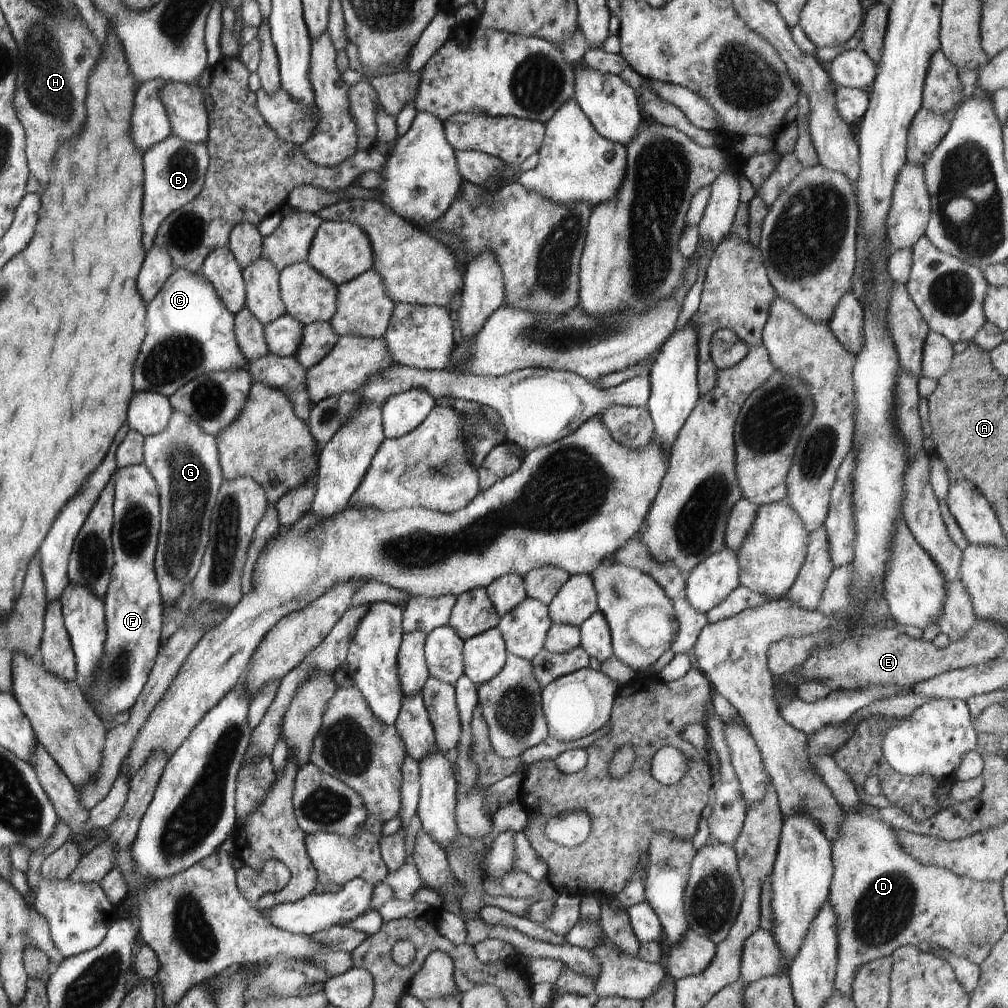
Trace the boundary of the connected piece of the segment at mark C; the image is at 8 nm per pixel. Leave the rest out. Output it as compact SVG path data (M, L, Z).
M186 269L174 270L150 302L144 362L140 362L138 354L138 362L134 364L134 390L154 391L171 397L188 381L209 372L226 369L246 369L249 372L249 362L235 341L234 321L235 316L225 307L214 287L204 277Z

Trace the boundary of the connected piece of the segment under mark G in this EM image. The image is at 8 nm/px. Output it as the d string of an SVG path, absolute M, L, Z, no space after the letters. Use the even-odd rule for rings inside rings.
M172 408L168 424L161 433L144 439L143 465L150 471L159 488L161 504L161 527L155 552L154 570L164 605L173 607L175 600L181 597L187 584L192 584L200 568L203 554L209 539L209 528L215 500L225 475L219 463L216 437L206 434L193 418Z

